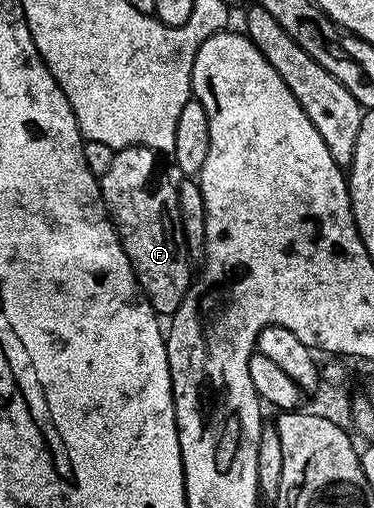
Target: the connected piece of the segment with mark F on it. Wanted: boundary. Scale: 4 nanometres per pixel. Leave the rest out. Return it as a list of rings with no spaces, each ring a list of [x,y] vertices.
[[[120,147],[109,159],[109,173],[99,179],[99,189],[103,193],[103,201],[118,230],[119,240],[123,243],[125,253],[129,257],[139,285],[144,295],[151,302],[156,315],[170,317],[181,305],[193,287],[191,252],[187,250],[187,234],[183,231],[183,214],[179,204],[179,188],[165,172],[159,168],[160,156],[148,147]]]

